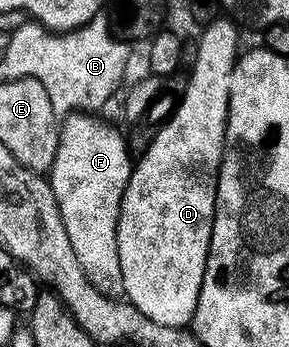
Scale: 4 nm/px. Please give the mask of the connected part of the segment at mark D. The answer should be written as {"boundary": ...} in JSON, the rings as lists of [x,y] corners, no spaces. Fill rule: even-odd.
{"boundary":[[[220,16],[202,27],[203,35],[197,38],[197,62],[189,69],[191,79],[183,90],[183,99],[174,103],[167,121],[156,129],[149,148],[134,163],[125,196],[121,200],[117,220],[117,256],[121,260],[122,293],[126,301],[135,306],[137,312],[149,316],[153,324],[187,328],[192,325],[195,316],[215,219],[215,183],[223,159],[229,84],[241,53],[238,28],[227,16]]]}

